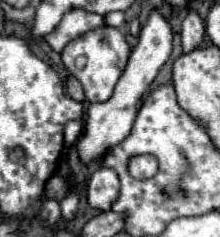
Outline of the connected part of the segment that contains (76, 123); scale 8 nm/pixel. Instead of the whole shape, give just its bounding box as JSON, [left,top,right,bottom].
[64,119,84,145]

